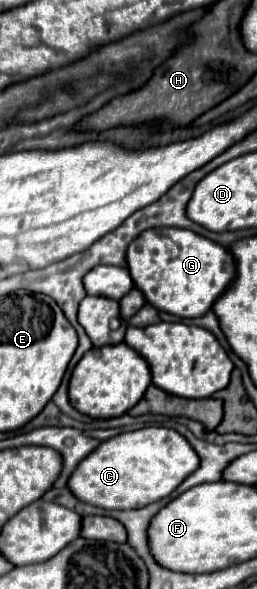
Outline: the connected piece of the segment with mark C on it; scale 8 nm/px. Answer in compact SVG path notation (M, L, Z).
M150 426L134 432L122 432L114 438L104 440L102 448L96 448L94 452L90 452L90 456L86 456L86 460L82 460L82 464L78 464L78 468L74 470L74 476L68 482L68 488L80 502L86 502L104 510L142 508L168 496L186 476L190 476L198 468L198 464L200 464L198 454L192 450L192 446L186 442L184 436L180 436L172 428Z

